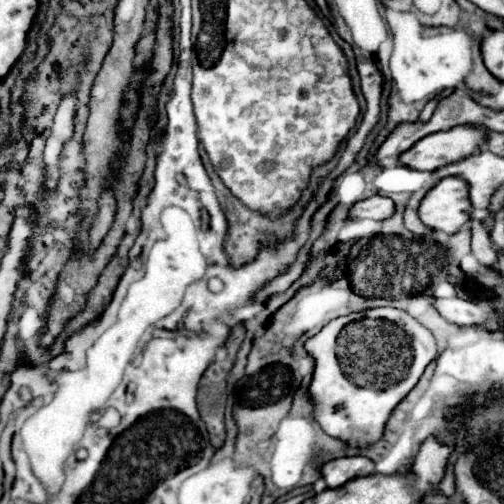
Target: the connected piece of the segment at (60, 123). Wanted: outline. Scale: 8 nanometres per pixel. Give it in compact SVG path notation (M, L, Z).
M65 96L59 104L59 110L55 114L55 124L53 124L53 132L47 140L47 148L45 148L45 166L47 166L47 182L45 186L49 190L55 188L57 178L59 178L59 168L57 168L57 160L59 160L59 152L63 148L63 144L71 138L73 134L73 116L75 116L75 96Z

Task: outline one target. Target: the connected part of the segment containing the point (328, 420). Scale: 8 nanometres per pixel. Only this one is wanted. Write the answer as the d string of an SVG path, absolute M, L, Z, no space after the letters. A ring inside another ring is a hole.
M371 308L361 314L341 316L323 326L311 336L303 348L315 360L313 378L307 388L307 400L313 404L313 418L325 434L347 442L351 448L367 448L379 442L385 434L385 424L393 408L411 392L419 382L427 364L435 360L437 344L419 320L397 308Z

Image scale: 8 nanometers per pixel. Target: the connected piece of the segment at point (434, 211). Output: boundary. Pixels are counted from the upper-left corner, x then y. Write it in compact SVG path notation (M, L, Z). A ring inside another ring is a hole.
M457 176L439 180L421 200L419 218L429 230L441 230L447 234L457 232L471 216L471 202L467 186Z

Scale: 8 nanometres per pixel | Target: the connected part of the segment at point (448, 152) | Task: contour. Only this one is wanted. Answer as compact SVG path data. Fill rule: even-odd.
M457 126L447 132L435 132L405 150L399 156L399 162L413 170L437 170L479 150L483 138L485 130L475 126Z

